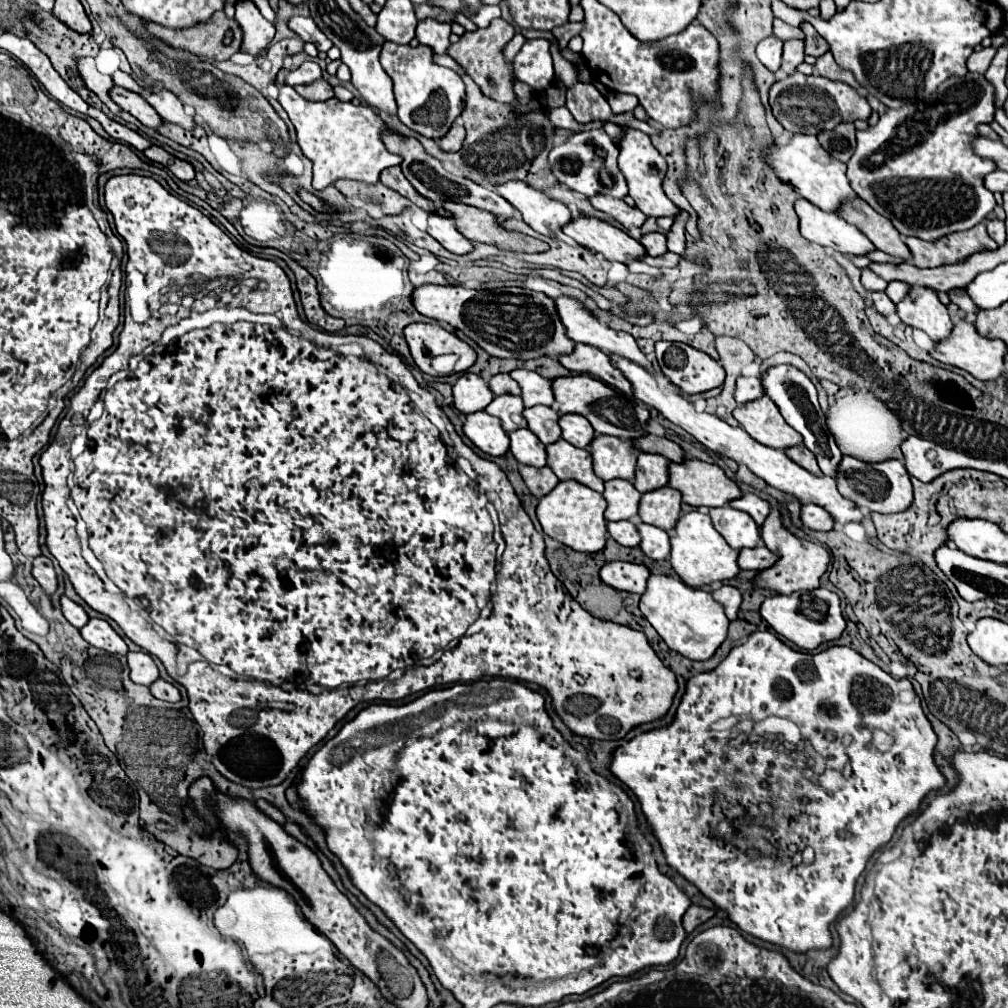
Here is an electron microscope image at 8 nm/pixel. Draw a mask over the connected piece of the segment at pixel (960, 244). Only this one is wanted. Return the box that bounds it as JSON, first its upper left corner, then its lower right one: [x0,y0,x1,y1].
[905,223,997,267]

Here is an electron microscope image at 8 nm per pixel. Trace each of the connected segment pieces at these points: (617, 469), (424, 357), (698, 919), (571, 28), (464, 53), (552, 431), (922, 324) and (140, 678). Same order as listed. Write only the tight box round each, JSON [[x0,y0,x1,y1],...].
[[589,435,635,481],[403,323,475,375],[683,905,703,933],[552,22,584,49],[449,19,515,103],[523,405,561,443],[897,287,953,341],[127,651,159,685]]

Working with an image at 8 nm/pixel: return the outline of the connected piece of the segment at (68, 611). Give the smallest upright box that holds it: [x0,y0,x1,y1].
[61,597,89,629]

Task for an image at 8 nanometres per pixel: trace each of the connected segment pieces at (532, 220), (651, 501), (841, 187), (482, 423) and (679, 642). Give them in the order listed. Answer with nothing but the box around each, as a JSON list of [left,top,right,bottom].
[[497,181,573,237],[639,485,681,531],[765,135,857,213],[463,411,509,455],[639,575,729,661]]

